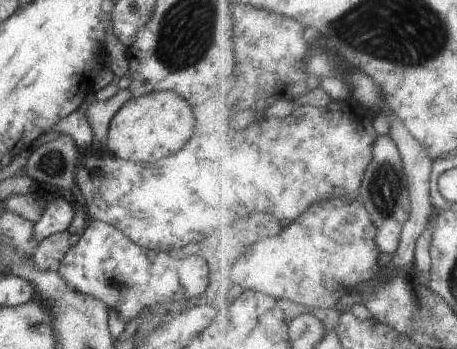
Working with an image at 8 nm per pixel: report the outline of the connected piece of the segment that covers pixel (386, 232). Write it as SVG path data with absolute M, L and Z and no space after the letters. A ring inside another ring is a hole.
M391 134L380 135L377 138L375 159L366 173L361 199L377 222L378 244L388 258L395 256L401 247L404 229L412 216L413 200L410 174L406 170L404 157L401 156L401 147Z

